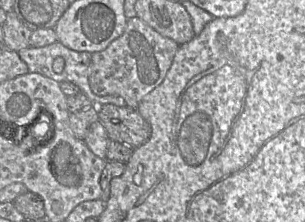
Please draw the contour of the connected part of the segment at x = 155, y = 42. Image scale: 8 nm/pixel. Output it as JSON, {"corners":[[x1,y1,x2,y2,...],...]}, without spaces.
{"corners":[[138,16,129,18,121,36,104,50,92,53,90,87,99,96,118,95,125,100,127,106,137,108,142,98,163,81,179,46]]}

